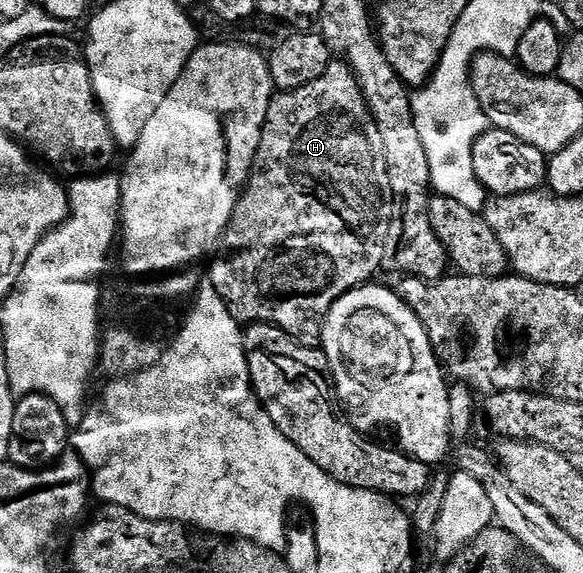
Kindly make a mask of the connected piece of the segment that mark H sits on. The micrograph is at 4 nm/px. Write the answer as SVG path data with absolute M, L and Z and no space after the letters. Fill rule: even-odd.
M330 63L321 70L320 73L316 74L312 79L306 80L304 83L281 92L278 92L274 96L273 100L269 102L269 110L265 116L265 122L261 128L261 138L259 139L259 145L257 147L257 154L253 159L253 167L249 170L249 179L245 183L244 190L240 197L237 198L237 206L235 211L231 215L229 220L229 227L221 234L219 238L219 246L221 245L221 254L213 261L213 266L207 271L207 277L213 281L215 289L219 291L219 295L225 301L226 307L231 311L231 315L238 323L264 323L267 325L275 325L278 329L281 329L284 333L288 333L290 337L300 338L301 333L309 333L318 328L322 324L323 318L326 313L329 312L329 308L333 305L333 302L337 300L338 297L343 296L343 294L348 291L348 289L356 289L358 285L364 285L366 283L372 282L374 280L373 272L376 271L377 267L380 265L381 261L383 263L384 256L384 246L383 237L377 234L377 224L381 221L381 208L384 207L385 201L387 205L387 197L381 194L381 185L383 189L383 178L385 177L385 157L381 154L381 140L377 134L377 124L373 121L372 115L369 114L369 108L365 102L365 96L361 93L361 85L357 82L357 74L349 68L348 64L341 63L341 65L336 65L336 63Z

